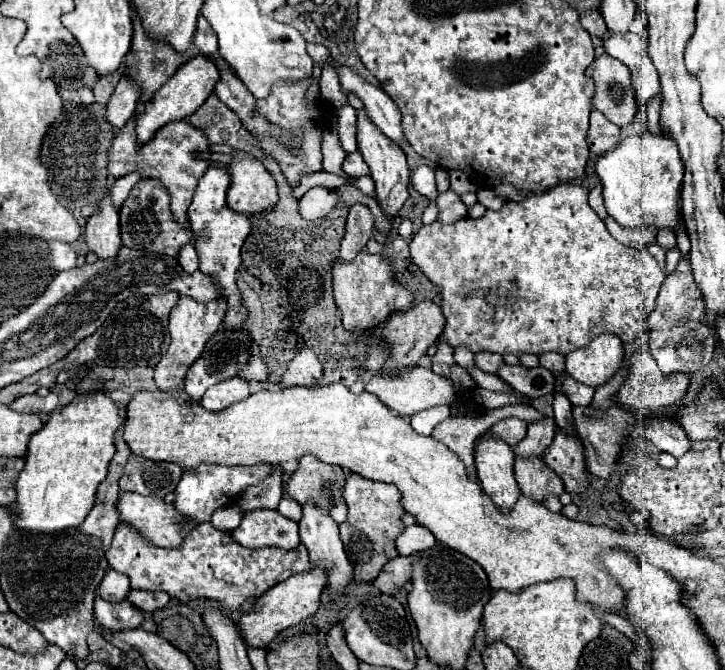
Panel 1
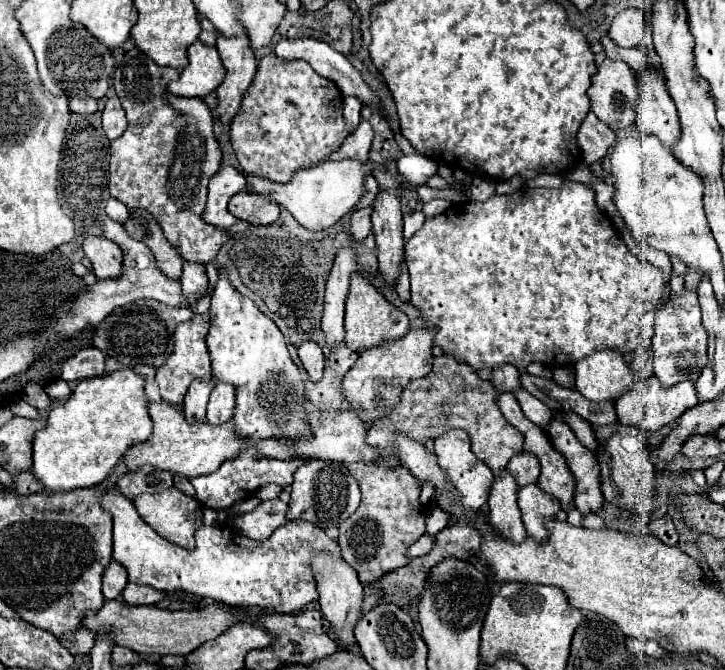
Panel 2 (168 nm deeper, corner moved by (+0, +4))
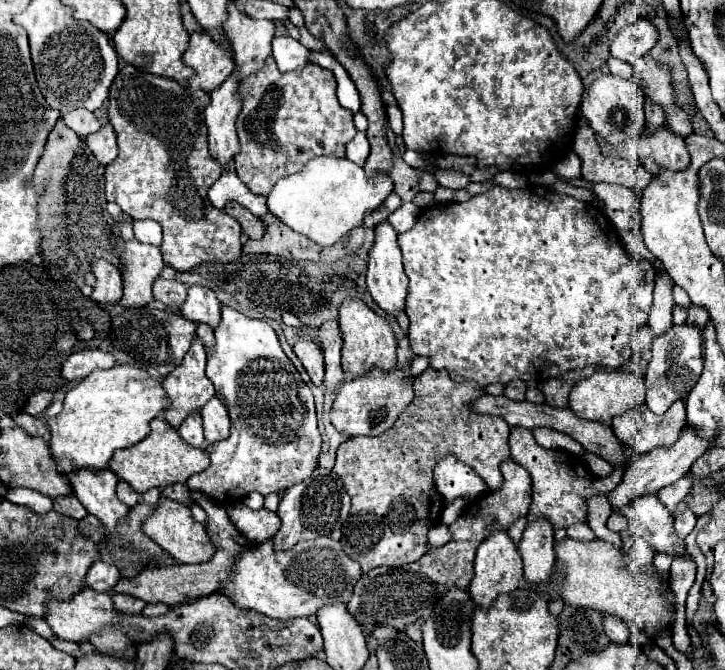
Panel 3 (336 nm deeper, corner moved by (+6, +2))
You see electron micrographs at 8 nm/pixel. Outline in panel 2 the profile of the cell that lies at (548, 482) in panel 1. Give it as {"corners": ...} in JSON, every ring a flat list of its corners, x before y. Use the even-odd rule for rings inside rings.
{"corners":[[527,484,527,486,519,488,517,502,519,502,521,514,523,514,527,534,535,540,543,540,547,536,543,520,557,516,557,512,561,510,559,500,555,500,555,496,543,492,537,484]]}

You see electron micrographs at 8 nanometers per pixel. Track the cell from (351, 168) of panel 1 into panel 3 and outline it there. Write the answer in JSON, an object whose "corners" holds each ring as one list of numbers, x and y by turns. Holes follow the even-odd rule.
{"corners":[[357,132,357,136,347,144,347,158,357,166,363,166,369,156,369,142,365,132]]}

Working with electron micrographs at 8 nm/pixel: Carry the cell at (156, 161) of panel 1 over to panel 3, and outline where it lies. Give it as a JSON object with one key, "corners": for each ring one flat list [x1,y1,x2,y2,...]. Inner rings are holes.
{"corners":[[125,64,121,68,121,72,115,76,113,84,111,84,111,92,109,92,109,122,115,130,115,136,117,136,117,144,119,144,119,156,113,164,109,164,105,168,105,196,109,202,117,202,121,206,121,210,137,220,141,218,151,218,155,222,161,224,163,228,163,242,161,242,161,254,163,254,163,260,167,266,171,266,173,270,179,270,179,272,185,272,185,270,191,270,199,264,205,264,205,262,217,262,217,264,227,264,227,262,235,262,241,258,241,226,229,216,225,214,223,210,215,208,209,198,207,198,207,190,213,186,213,182,221,176,223,168,209,156,209,150,207,150,207,126,205,126,205,120,203,120,203,110,205,106,209,104,209,94,207,92,201,92,201,90,191,90,191,98,189,98,189,90,185,86,181,86,179,82,175,80,169,80,169,78,159,78,159,76,153,76,153,74,147,74,147,72,139,72,135,66,129,66]]}

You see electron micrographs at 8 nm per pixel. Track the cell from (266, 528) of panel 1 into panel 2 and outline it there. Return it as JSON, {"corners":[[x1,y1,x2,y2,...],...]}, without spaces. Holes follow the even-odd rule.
{"corners":[[279,498,265,500,255,510,231,518,235,531,251,540,267,540,275,528,287,522,287,504]]}

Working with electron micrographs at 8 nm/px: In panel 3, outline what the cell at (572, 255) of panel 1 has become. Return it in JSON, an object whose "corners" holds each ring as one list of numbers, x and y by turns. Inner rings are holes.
{"corners":[[495,186,489,192,473,196,469,202,463,204,435,204,419,214,411,230,399,234,397,244,403,252,403,266,409,278,409,296,405,312,411,320,411,350,417,356,427,356,431,366,435,366,437,370,447,370,455,382,473,380,481,390,485,390,489,384,495,382,507,384,513,380,551,380,569,370,581,370,585,366,619,368,631,356,631,338,637,334,641,326,647,324,647,314,651,310,655,286,655,270,651,262,639,262,625,250,615,232,615,226,597,206,575,200,567,194,557,194,547,186,527,186,521,190]]}

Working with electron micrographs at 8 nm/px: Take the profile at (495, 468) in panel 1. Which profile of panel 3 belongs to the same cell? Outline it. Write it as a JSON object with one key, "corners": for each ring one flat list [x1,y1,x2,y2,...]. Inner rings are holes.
{"corners":[[499,528,497,532,491,532,491,536,477,550,477,556,475,556,475,576,473,576,471,586,469,586,469,596,473,598,473,602,477,606,481,606,483,610,489,610,489,606,493,604,493,600,497,596,517,590,521,580,523,580,521,556,517,552,517,546,507,536,507,530]]}

